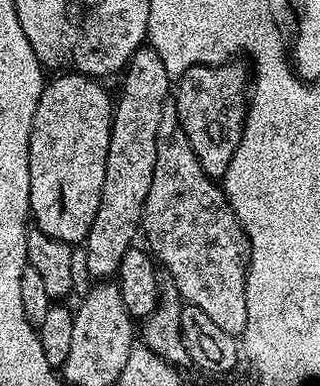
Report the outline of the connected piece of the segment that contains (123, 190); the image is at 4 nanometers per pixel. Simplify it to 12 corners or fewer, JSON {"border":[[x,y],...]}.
{"border":[[149,45],[112,103],[104,189],[84,248],[117,276],[139,238],[172,76]]}

